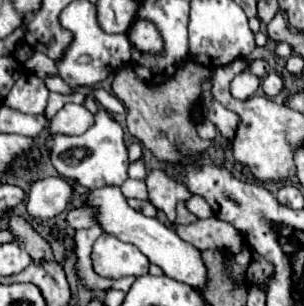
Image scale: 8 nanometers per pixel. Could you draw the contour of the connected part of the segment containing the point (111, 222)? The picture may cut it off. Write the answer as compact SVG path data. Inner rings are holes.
M105 186L105 188L91 190L91 194L87 196L87 204L97 208L99 226L105 232L115 234L123 242L135 244L149 258L149 262L157 264L169 278L185 282L185 284L193 286L195 290L205 290L207 288L207 266L201 258L201 250L197 250L193 244L181 240L173 230L163 226L157 218L147 218L141 212L133 210L127 204L119 186Z

